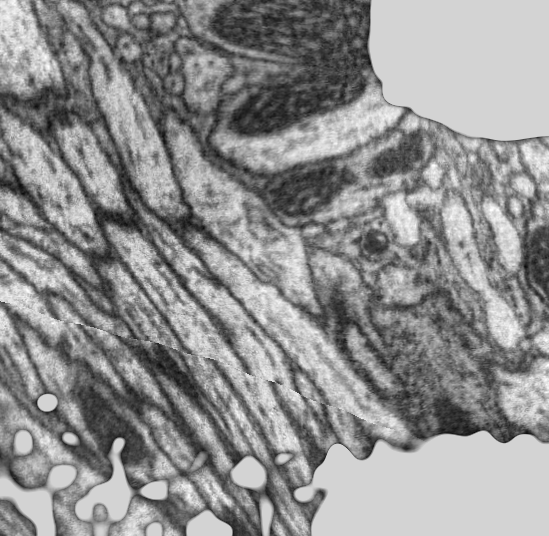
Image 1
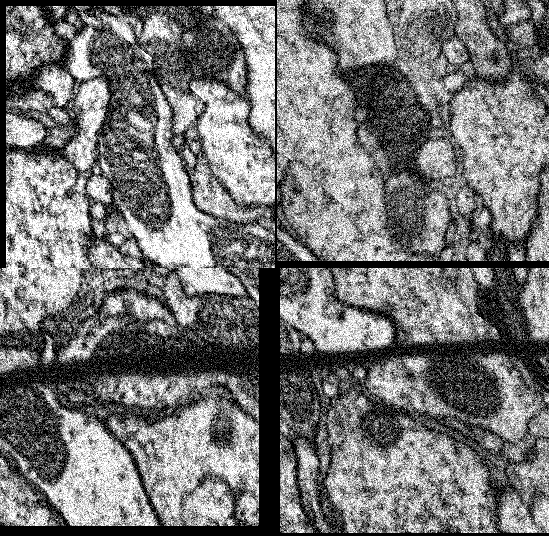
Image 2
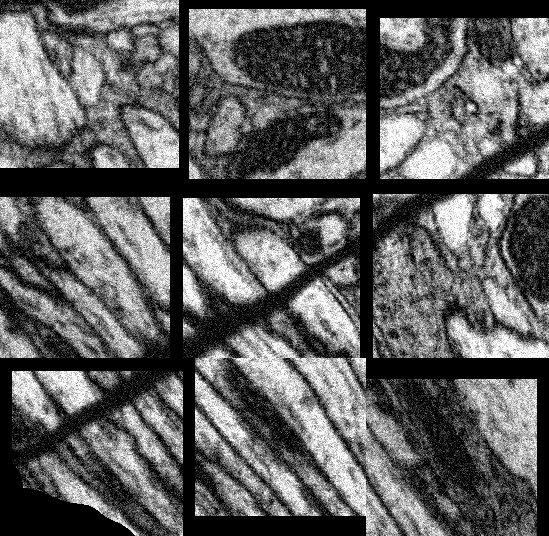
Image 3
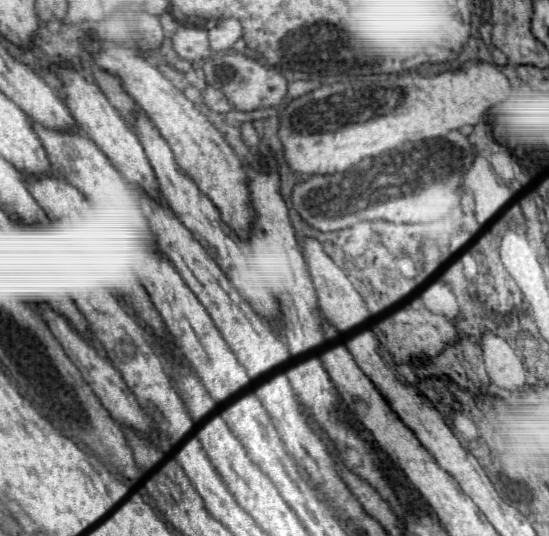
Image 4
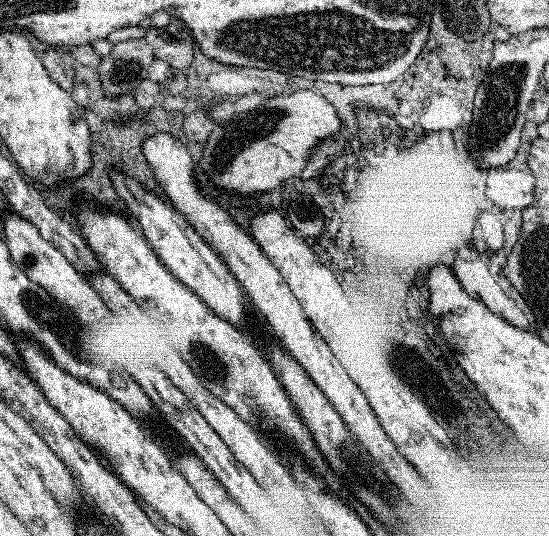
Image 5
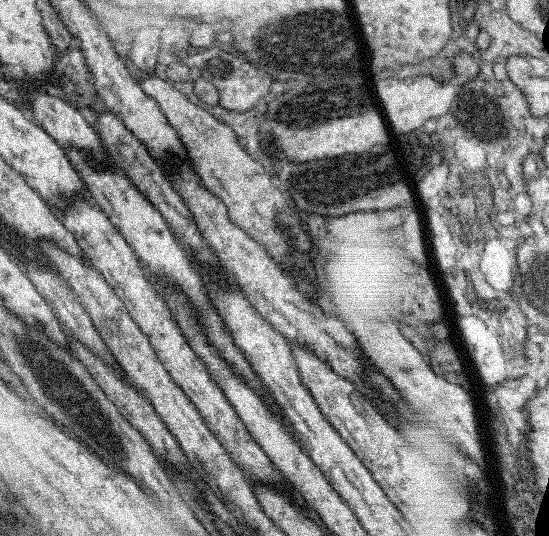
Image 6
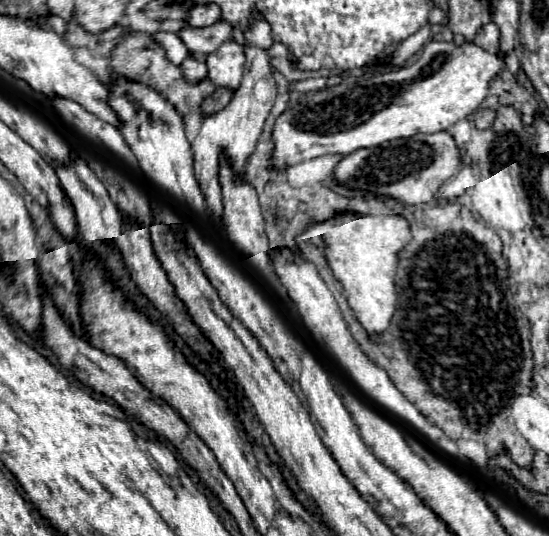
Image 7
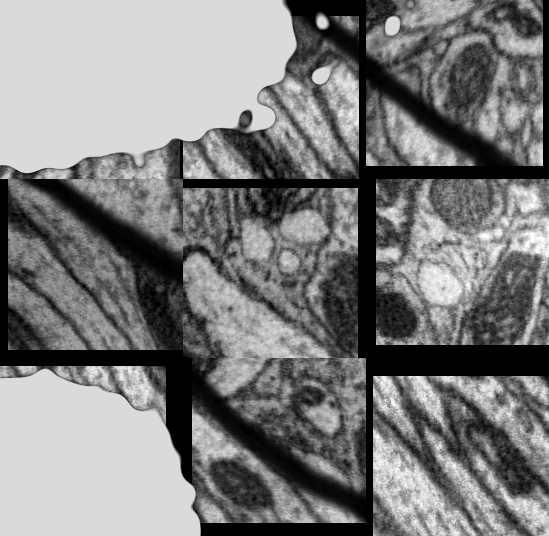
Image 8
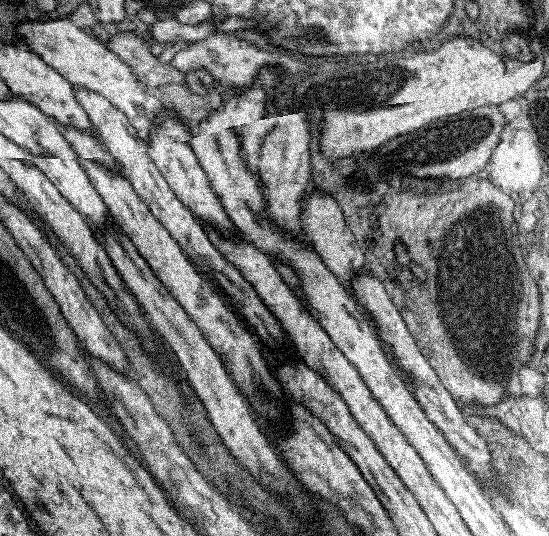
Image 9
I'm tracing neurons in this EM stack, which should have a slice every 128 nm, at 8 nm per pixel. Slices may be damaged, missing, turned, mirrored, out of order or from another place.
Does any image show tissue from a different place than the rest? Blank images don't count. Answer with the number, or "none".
2

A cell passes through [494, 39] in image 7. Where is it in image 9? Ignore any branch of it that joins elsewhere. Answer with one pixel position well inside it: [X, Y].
[516, 46]

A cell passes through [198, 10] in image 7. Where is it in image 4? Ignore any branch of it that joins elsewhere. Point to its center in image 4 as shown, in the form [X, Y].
[223, 37]

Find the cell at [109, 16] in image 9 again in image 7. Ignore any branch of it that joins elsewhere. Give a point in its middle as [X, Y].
[101, 2]

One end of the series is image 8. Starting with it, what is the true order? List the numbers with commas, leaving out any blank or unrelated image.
8, 5, 3, 1, 6, 4, 9, 7

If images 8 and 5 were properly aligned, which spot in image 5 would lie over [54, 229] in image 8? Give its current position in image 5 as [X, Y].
[405, 443]

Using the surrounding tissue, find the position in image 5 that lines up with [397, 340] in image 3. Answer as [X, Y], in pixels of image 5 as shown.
[399, 355]

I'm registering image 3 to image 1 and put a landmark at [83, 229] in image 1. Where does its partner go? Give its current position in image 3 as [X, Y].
[88, 261]

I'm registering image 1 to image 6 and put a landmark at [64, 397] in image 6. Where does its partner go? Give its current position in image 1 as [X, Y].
[75, 393]

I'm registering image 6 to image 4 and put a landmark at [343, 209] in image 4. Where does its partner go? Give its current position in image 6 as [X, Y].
[352, 189]

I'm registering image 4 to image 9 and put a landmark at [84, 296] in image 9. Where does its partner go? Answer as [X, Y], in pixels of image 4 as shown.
[73, 322]

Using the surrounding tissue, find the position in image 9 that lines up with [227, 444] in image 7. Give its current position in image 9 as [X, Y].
[217, 468]

